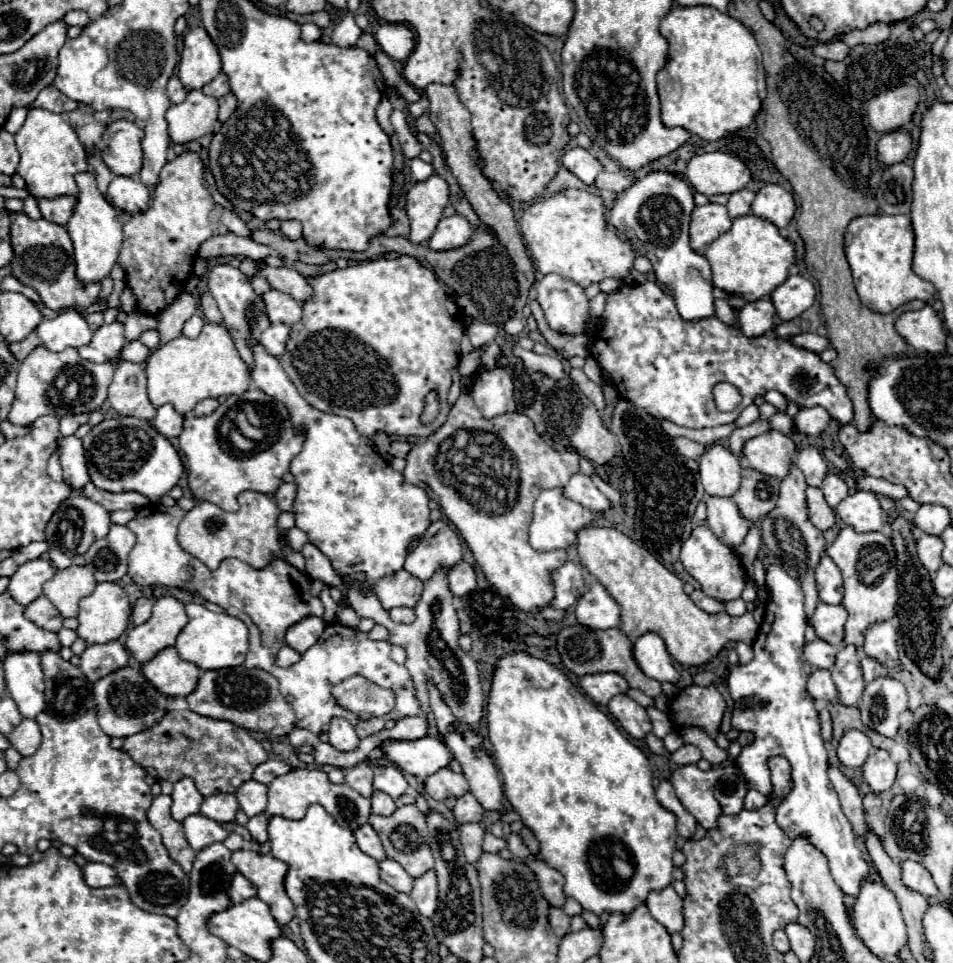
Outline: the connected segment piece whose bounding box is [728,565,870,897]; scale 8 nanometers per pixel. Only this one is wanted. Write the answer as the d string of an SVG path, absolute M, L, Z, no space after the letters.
M772 565L766 569L766 585L770 589L770 599L766 603L764 621L760 625L758 637L754 641L754 659L746 665L736 665L728 673L728 691L734 699L734 703L740 703L742 699L756 699L756 701L768 701L766 707L752 707L744 709L742 705L734 705L732 709L732 727L740 731L752 731L756 735L754 743L746 745L736 759L736 765L742 769L744 777L748 779L750 787L764 793L766 797L772 797L772 779L768 773L768 757L786 757L792 769L792 789L786 793L786 799L782 799L776 807L776 823L778 827L790 837L796 839L798 835L808 835L808 839L814 843L816 849L820 849L828 863L830 873L836 881L836 885L842 889L842 893L850 897L858 897L860 887L868 875L870 861L864 855L864 849L856 845L856 835L852 833L852 823L848 817L844 817L844 811L840 809L840 799L836 797L836 791L832 789L832 783L826 775L828 769L828 753L824 747L824 739L820 735L820 717L814 707L814 699L808 697L808 677L812 675L812 667L808 661L804 661L802 649L804 649L804 629L806 629L806 615L804 615L804 593L796 579L792 579L780 565Z

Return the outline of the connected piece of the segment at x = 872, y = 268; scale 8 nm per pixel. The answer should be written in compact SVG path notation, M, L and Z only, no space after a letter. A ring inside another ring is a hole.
M870 215L870 217L856 217L846 231L846 259L852 269L854 277L854 287L860 295L860 301L876 311L876 313L892 313L896 307L912 301L912 299L922 299L930 301L936 293L934 285L920 279L912 271L912 253L914 253L914 237L912 237L912 221L908 215Z

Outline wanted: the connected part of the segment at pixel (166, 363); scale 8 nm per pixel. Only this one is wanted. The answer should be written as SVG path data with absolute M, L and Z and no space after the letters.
M206 323L196 339L180 335L178 339L158 347L146 363L146 375L152 405L162 407L172 403L182 415L190 413L194 405L206 397L218 399L220 395L240 395L250 387L248 365L244 365L240 353L236 353L236 345L228 329L216 323Z

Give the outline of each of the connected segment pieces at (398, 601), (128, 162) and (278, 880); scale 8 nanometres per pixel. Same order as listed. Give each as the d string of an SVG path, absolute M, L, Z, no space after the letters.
M400 569L376 581L374 593L378 595L384 609L414 607L422 595L422 581L412 577L406 569Z
M114 121L106 127L102 139L98 141L98 149L102 155L102 161L108 165L108 169L116 175L138 175L142 165L142 149L140 141L144 137L144 131L132 123L132 121Z
M254 849L234 851L232 863L258 887L258 899L272 909L274 919L280 925L286 925L294 917L294 903L284 889L288 865L284 865L284 861L276 861L270 853L260 853Z

